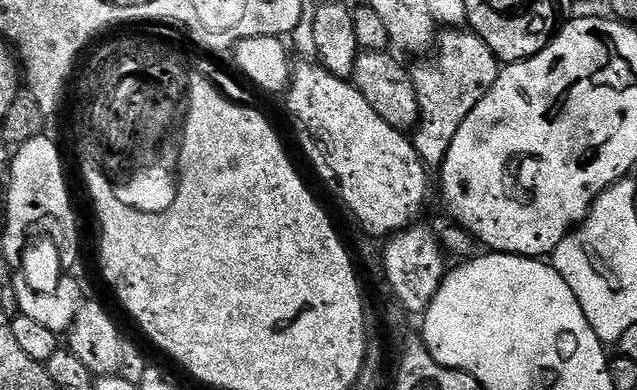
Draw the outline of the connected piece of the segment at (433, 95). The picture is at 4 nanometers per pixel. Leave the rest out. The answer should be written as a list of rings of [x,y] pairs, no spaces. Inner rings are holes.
[[[452,28],[441,33],[434,53],[417,62],[420,63],[416,67],[411,67],[410,77],[418,98],[420,120],[414,127],[410,141],[421,162],[436,168],[444,161],[458,128],[462,128],[462,120],[466,120],[466,116],[474,112],[478,100],[490,92],[502,66],[487,44],[464,28]]]

